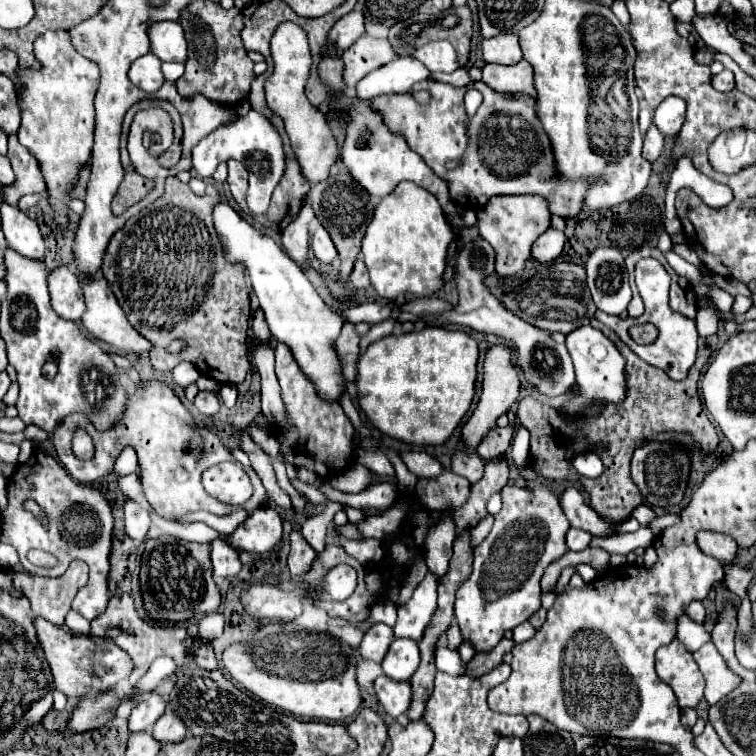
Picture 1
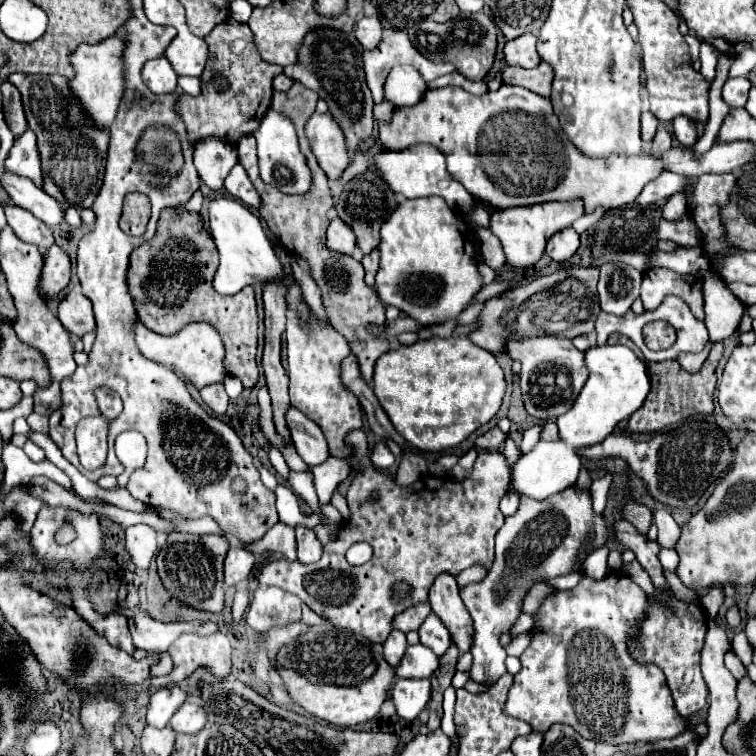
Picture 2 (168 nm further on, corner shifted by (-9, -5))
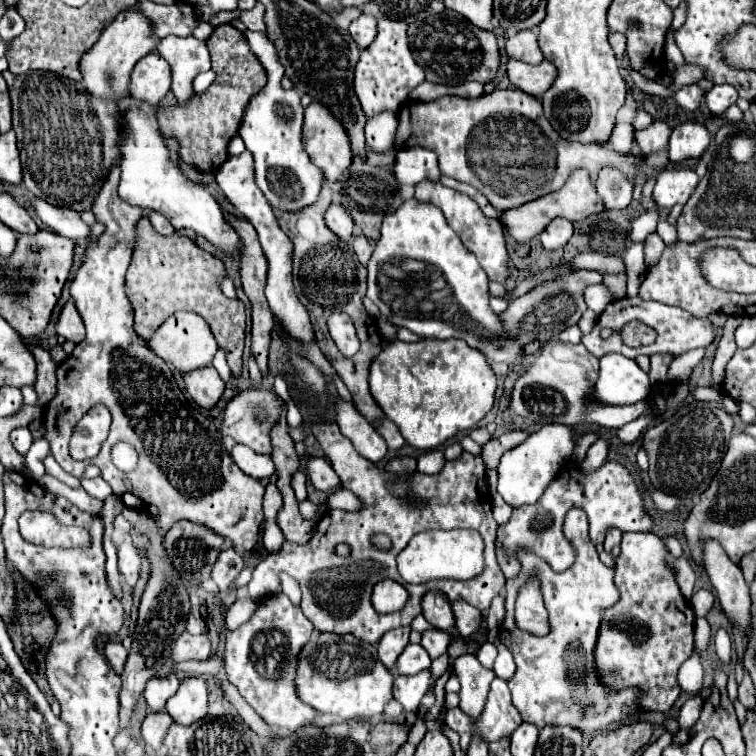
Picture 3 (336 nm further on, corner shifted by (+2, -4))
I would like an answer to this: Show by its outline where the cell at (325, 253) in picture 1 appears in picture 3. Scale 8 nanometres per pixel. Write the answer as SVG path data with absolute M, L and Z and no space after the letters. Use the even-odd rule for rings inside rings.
M333 202L329 206L329 210L325 214L325 222L345 242L349 242L353 238L353 234L355 234L355 222L353 222L353 218L349 218L347 210L341 204L337 204L337 202Z

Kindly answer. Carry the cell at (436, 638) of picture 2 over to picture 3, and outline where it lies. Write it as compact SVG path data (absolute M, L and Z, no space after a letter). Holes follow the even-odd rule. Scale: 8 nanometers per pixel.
M427 630L427 632L423 632L421 646L429 652L431 660L435 660L435 658L439 658L441 654L447 652L451 642L453 642L451 634L443 634L441 630Z

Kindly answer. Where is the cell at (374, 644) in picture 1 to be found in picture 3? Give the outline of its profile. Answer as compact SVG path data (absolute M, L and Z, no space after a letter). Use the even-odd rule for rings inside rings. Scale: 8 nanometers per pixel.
M403 626L403 628L395 628L389 630L381 642L377 644L379 650L379 660L391 670L395 668L395 662L399 658L399 654L405 650L405 646L409 644L409 634L411 634L411 626Z

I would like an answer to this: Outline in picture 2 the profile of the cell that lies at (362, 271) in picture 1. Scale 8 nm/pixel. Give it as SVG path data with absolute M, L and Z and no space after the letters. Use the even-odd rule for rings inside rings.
M374 249L370 255L366 255L362 259L362 265L364 265L364 271L366 271L366 283L368 287L374 287L374 277L376 277L376 271L378 271L378 251Z

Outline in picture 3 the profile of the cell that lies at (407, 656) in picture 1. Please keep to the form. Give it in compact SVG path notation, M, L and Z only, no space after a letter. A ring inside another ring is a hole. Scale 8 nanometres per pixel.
M409 644L407 650L397 660L397 670L399 674L405 674L405 676L413 676L429 666L431 666L431 658L421 644Z

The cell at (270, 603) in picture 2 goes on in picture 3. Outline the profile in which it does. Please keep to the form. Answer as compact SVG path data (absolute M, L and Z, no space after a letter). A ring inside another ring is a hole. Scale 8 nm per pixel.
M239 598L239 600L229 608L229 612L227 612L227 618L225 618L227 630L235 630L235 628L241 626L243 622L247 622L249 616L255 612L255 608L257 608L259 602L261 602L259 598L257 598L257 600L251 600L251 598Z

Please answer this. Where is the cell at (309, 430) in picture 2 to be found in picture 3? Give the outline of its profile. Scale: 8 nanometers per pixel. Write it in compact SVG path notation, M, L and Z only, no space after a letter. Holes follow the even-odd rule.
M307 458L307 474L315 490L319 492L335 492L341 486L341 480L337 478L335 470L331 468L327 458Z

